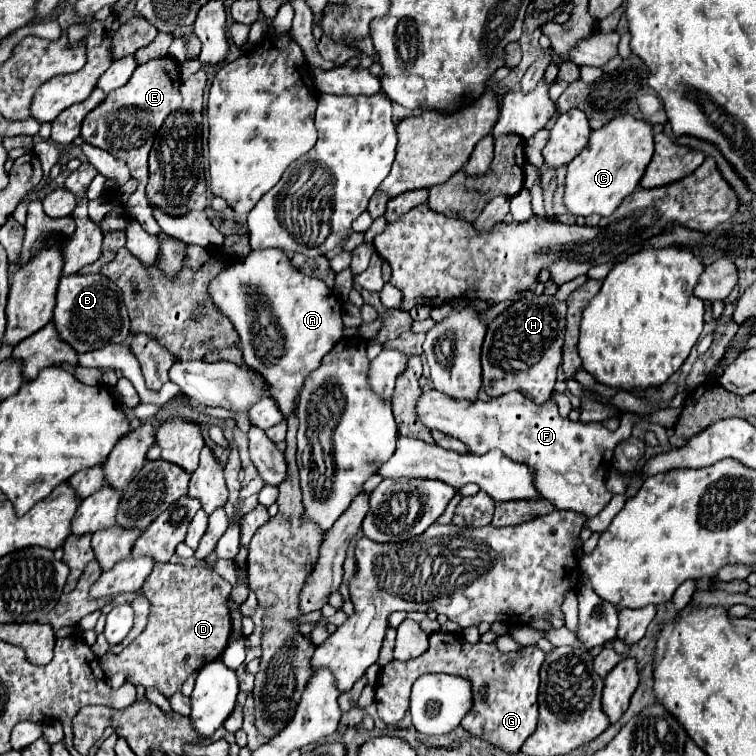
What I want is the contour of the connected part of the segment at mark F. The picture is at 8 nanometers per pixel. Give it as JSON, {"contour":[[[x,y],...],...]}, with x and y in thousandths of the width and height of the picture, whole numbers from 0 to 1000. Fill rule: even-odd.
{"contour":[[[579,516],[561,519],[556,526],[556,556],[569,569],[582,569],[608,579],[624,601],[643,601],[651,593],[664,595],[680,611],[696,614],[706,630],[706,643],[717,659],[735,669],[735,675],[759,675],[775,685],[788,683],[810,659],[802,646],[802,630],[810,619],[810,601],[815,587],[833,579],[839,561],[836,548],[820,553],[820,566],[807,571],[794,558],[754,558],[738,548],[735,529],[709,537],[688,519],[675,519],[646,532],[603,529]]]}

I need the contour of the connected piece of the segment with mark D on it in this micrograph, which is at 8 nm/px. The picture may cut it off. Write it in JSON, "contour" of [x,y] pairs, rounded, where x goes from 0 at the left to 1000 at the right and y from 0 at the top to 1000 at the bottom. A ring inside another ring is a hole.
{"contour":[[[225,743],[206,746],[185,778],[198,796],[196,825],[190,836],[156,868],[143,862],[132,870],[138,892],[148,894],[153,889],[164,889],[169,902],[190,910],[206,910],[225,923],[241,910],[257,886],[286,873],[299,857],[302,839],[307,833],[304,807],[299,799],[304,780],[307,775],[280,751],[246,751]]]}

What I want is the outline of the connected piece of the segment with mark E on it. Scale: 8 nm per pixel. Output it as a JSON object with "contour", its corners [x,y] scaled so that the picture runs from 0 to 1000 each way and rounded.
{"contour":[[[225,74],[193,82],[177,93],[175,103],[167,108],[164,116],[156,116],[148,124],[143,124],[140,132],[132,140],[127,140],[127,146],[122,146],[116,156],[111,156],[108,161],[111,188],[146,201],[148,206],[164,212],[172,220],[175,235],[183,238],[183,249],[171,261],[169,275],[180,286],[180,291],[188,294],[190,304],[206,312],[214,304],[201,286],[201,275],[196,272],[192,255],[196,242],[196,201],[217,156],[228,146],[233,146],[233,140],[238,140],[238,108],[241,106],[235,87]]]}

